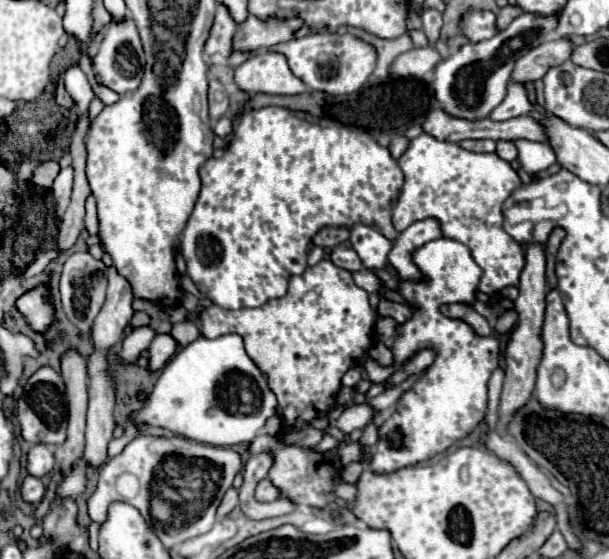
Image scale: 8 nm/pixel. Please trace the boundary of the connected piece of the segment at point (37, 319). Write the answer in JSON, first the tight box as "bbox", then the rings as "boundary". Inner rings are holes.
{"bbox":[16,284,56,334],"boundary":[[[38,284],[32,290],[24,292],[16,300],[16,310],[22,314],[22,318],[28,322],[28,326],[38,332],[46,334],[54,322],[56,308],[50,298],[50,284]]]}

